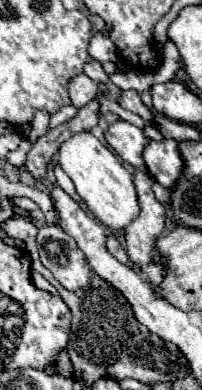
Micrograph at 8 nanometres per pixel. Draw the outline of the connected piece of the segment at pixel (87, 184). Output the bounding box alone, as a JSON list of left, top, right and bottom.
[57,132,139,232]

